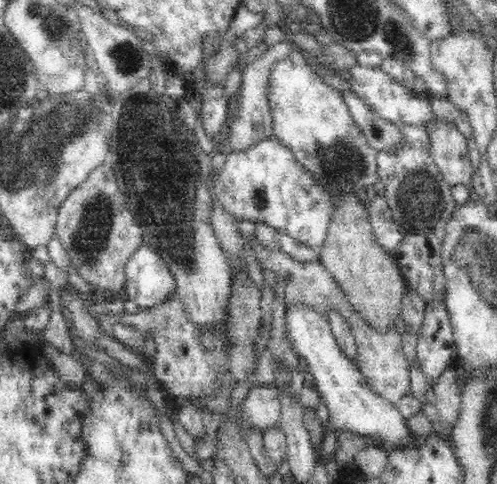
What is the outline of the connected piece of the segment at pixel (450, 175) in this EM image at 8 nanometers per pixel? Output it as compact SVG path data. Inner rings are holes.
M437 121L436 130L429 135L436 164L450 185L462 183L471 186L473 171L466 139L454 123Z

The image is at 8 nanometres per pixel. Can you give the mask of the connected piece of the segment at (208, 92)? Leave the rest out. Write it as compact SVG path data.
M198 88L203 99L203 107L199 110L199 116L202 118L202 127L206 133L206 138L212 141L214 136L221 129L221 124L225 118L225 97L222 88L203 89Z

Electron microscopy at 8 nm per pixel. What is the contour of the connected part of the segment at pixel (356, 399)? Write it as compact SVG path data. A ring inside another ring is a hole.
M288 296L284 301L284 322L289 340L301 358L306 359L309 372L315 377L318 389L322 392L333 428L346 429L363 436L375 435L389 448L404 444L412 438L404 418L396 407L374 395L363 382L362 374L356 369L353 360L340 349L322 311L303 300L293 300Z

